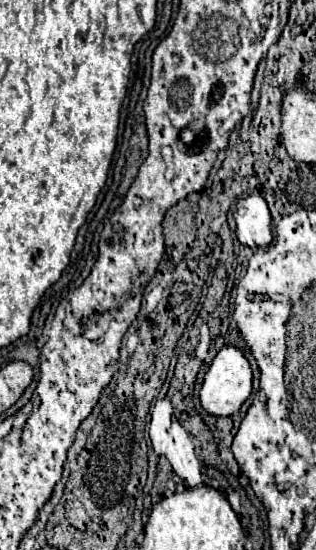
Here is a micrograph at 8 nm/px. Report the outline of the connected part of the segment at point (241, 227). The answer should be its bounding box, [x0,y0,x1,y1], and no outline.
[236,193,272,247]

